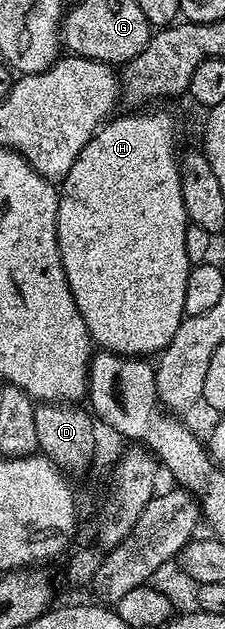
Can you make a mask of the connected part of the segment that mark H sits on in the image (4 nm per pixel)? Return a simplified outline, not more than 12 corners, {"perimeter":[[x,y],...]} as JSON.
{"perimeter":[[113,117],[58,190],[74,304],[159,355],[190,269],[176,122]]}

